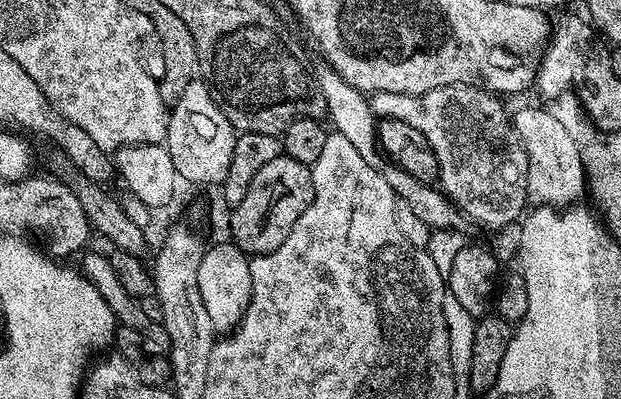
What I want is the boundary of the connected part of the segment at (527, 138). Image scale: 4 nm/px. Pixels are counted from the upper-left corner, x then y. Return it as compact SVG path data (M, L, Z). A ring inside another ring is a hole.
M523 108L514 113L513 123L527 155L527 198L532 205L550 206L560 210L574 205L588 191L587 172L577 150L577 142L557 122L554 111Z

